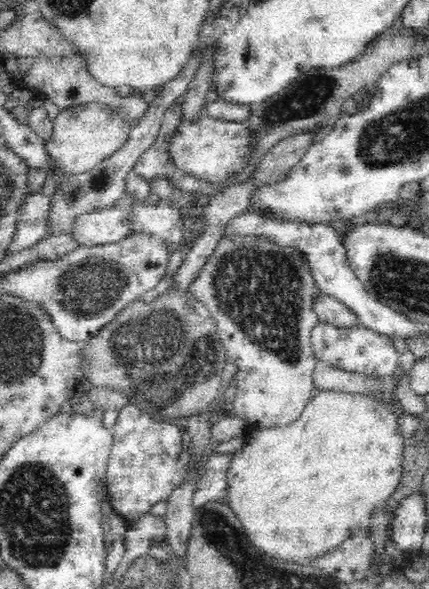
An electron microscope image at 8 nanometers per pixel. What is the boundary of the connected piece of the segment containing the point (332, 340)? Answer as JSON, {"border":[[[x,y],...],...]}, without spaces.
{"border":[[[357,318],[347,325],[318,320],[312,330],[310,341],[317,362],[331,364],[341,370],[375,375],[375,377],[388,376],[399,371],[401,353],[395,348],[393,339],[361,325]]]}

